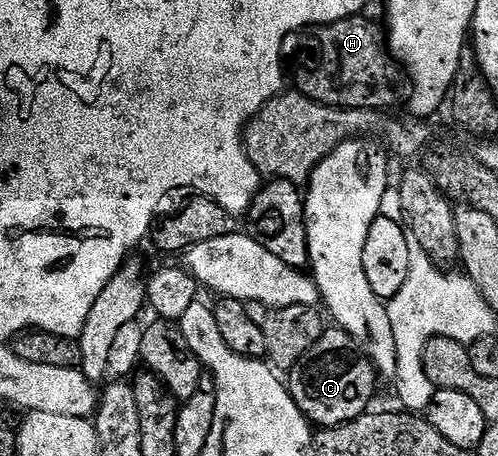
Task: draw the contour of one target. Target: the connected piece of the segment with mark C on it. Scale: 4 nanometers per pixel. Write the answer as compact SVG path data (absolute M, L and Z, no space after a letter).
M340 327L326 328L325 334L287 373L287 388L299 411L317 427L342 425L370 412L377 381L379 374L373 362L362 353L357 340Z

